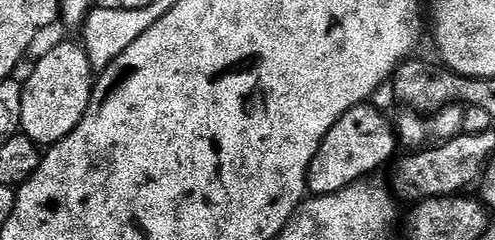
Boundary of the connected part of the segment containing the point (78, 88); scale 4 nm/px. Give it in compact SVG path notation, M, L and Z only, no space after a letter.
M81 44L54 45L34 65L30 78L22 86L22 114L20 129L25 136L38 142L39 146L49 147L64 139L80 123L90 102L90 92L94 90L96 77L92 72L88 55Z

